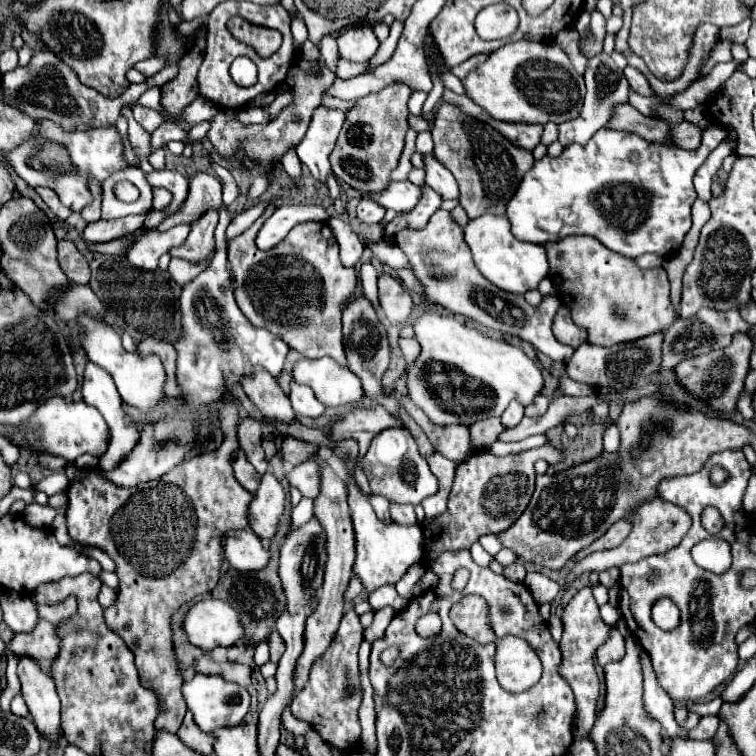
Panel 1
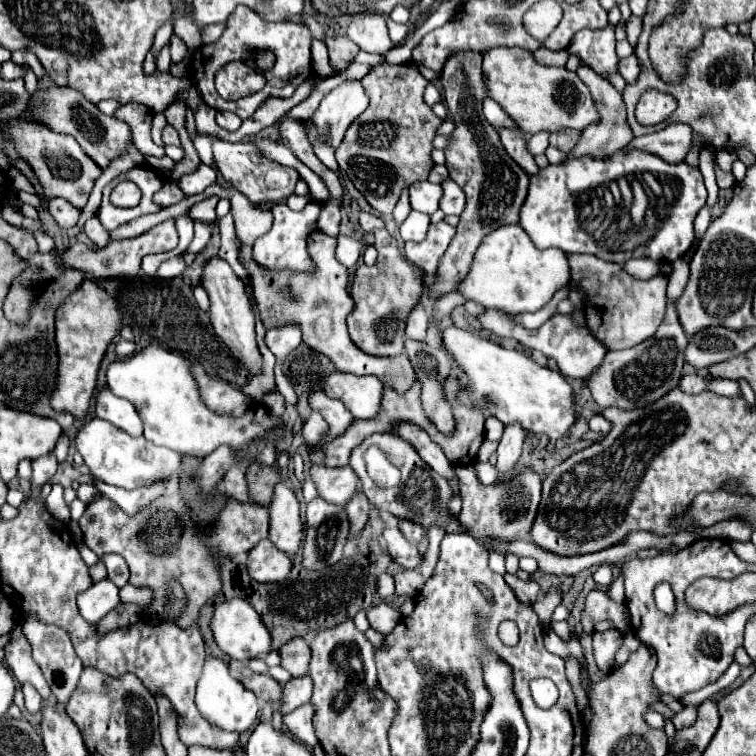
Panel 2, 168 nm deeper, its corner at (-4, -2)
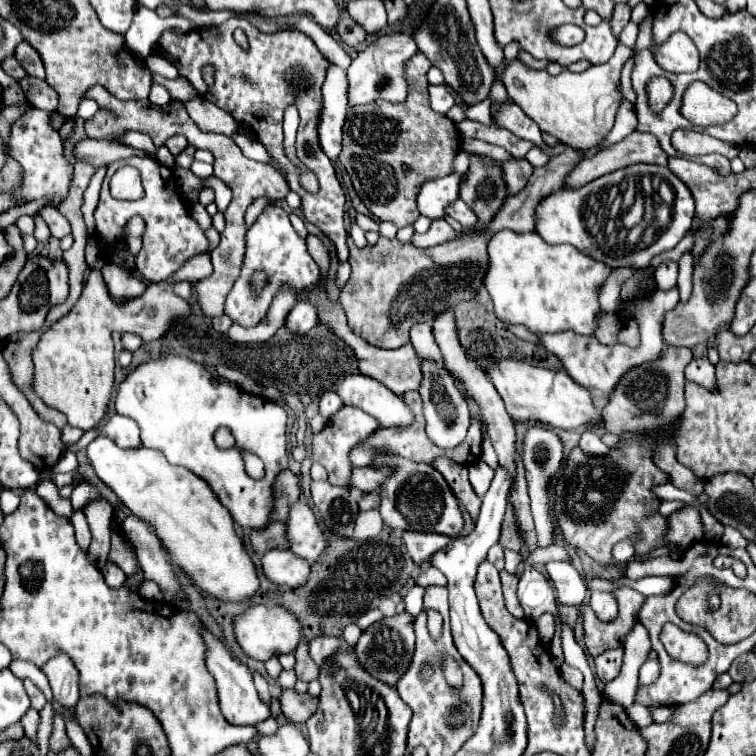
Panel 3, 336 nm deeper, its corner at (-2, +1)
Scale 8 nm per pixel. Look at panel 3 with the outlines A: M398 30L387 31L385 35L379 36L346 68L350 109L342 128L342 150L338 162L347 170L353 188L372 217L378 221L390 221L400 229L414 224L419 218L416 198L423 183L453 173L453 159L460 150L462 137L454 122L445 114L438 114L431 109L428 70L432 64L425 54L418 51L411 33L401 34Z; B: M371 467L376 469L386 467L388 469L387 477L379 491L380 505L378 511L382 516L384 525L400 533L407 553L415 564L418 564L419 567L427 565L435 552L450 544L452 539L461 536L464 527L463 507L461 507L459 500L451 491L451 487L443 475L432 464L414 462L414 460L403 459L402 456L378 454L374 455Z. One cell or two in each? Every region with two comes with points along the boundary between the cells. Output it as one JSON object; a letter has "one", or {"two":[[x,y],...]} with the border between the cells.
{"A":{"two":[[417,50],[403,65],[406,81],[404,100],[394,102],[380,98],[350,107]]},"B":{"two":[[399,532],[402,530],[430,531],[449,535],[452,538]]}}

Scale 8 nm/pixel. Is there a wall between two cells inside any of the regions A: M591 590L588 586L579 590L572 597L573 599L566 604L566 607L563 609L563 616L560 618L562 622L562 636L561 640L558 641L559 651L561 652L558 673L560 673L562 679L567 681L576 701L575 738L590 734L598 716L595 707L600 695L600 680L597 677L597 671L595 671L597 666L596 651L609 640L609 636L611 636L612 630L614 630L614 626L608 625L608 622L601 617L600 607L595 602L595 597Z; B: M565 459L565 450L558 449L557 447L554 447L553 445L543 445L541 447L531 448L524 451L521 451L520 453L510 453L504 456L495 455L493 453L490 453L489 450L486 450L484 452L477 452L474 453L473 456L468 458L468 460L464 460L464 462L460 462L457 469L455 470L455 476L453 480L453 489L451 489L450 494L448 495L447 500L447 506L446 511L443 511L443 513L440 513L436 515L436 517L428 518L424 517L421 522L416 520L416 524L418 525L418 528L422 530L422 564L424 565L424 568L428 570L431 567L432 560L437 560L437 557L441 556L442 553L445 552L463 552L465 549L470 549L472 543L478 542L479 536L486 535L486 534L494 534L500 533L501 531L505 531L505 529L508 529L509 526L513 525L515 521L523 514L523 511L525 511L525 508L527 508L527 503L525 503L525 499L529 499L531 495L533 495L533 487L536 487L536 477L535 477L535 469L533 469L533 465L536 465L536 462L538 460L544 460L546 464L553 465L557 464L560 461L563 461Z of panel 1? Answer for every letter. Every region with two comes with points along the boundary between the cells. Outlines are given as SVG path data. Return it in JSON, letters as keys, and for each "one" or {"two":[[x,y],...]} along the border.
{"A":"one","B":"one"}

